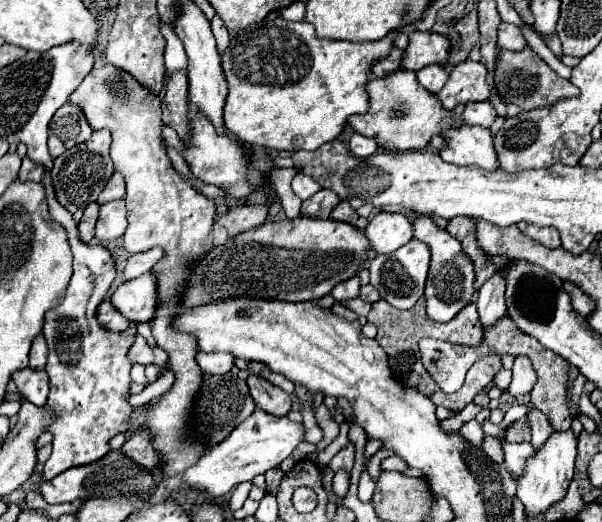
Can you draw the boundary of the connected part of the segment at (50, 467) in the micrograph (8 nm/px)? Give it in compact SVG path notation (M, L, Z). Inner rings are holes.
M50 175L44 177L42 185L46 187L50 215L56 223L66 227L74 255L74 275L66 289L66 297L58 307L48 311L44 319L44 337L50 349L46 363L46 373L50 377L50 395L46 407L50 407L56 413L56 421L48 427L48 431L54 433L52 455L42 471L44 481L50 481L70 467L102 459L110 451L108 441L114 435L126 431L128 427L126 421L134 411L134 407L130 407L126 401L128 385L132 381L130 379L132 363L126 359L126 351L134 343L134 337L124 339L120 337L120 333L108 333L96 323L94 319L96 307L102 303L106 291L110 289L116 277L114 259L106 247L84 245L78 239L78 229L76 223L72 221L72 215L58 201L54 201ZM94 287L96 299L90 299Z

